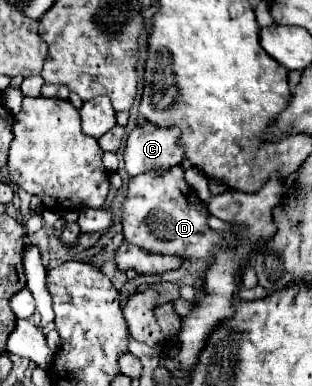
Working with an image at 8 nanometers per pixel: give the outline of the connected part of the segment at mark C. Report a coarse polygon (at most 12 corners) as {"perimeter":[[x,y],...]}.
{"perimeter":[[138,126],[126,140],[130,176],[180,166],[180,128]]}

